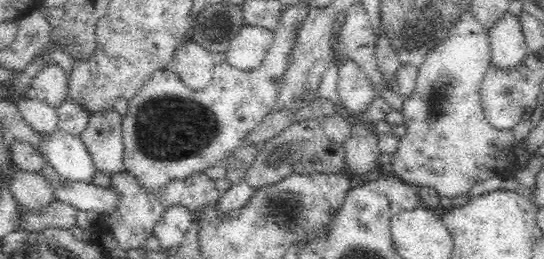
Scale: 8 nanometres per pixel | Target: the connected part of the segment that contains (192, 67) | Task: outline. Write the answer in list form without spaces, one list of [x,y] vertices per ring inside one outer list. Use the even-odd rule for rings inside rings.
[[[186,39],[176,47],[169,69],[188,90],[198,92],[210,84],[215,65],[210,52]]]

